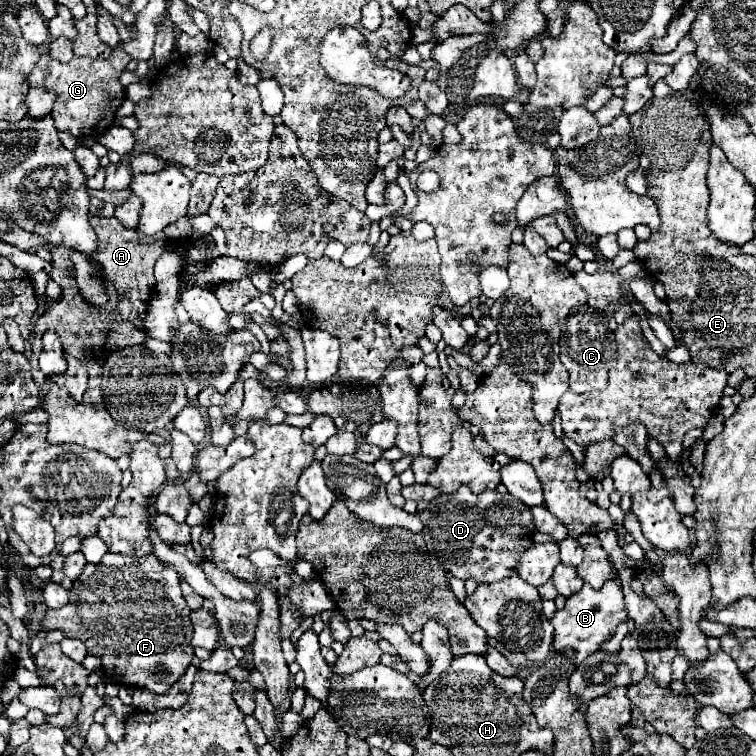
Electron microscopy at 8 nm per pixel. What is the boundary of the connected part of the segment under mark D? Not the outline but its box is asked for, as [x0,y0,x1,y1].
[419,488,535,584]

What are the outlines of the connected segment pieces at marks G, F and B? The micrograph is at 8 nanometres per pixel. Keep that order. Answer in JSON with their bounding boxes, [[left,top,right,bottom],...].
[[29,46,131,138],[43,554,193,694],[551,580,627,666]]

